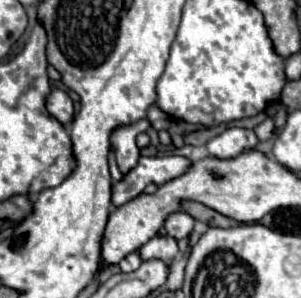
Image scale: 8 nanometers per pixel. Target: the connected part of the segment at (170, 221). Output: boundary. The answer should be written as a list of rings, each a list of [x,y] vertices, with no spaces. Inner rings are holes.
[[[176,211],[176,213],[172,213],[172,215],[164,221],[166,233],[168,233],[170,237],[174,237],[174,239],[184,239],[184,237],[188,237],[190,231],[192,231],[192,227],[194,227],[194,219],[192,219],[188,213],[184,213],[184,211]]]

